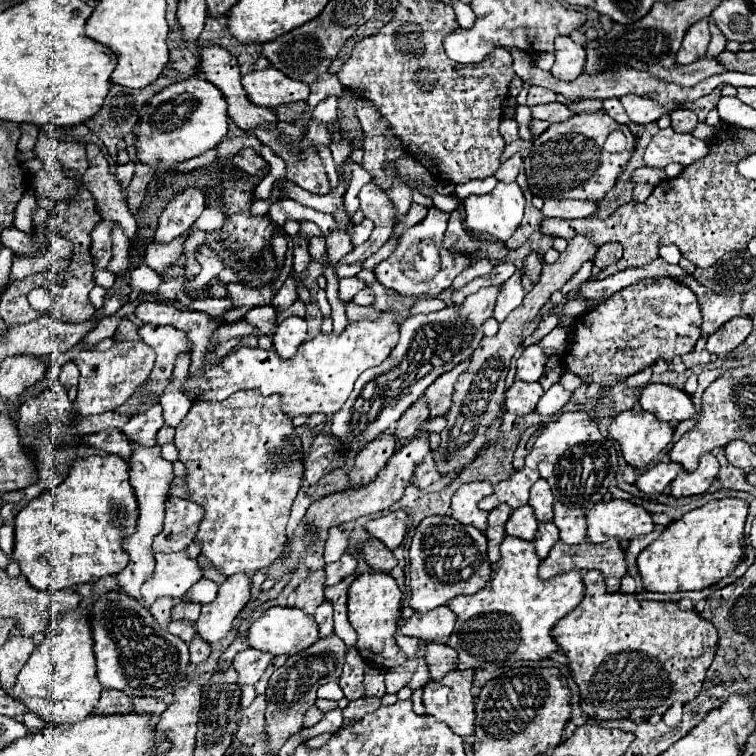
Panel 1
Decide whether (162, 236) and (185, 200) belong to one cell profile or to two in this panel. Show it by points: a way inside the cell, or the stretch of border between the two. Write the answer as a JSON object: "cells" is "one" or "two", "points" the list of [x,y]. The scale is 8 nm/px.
{"cells":"one","points":[[164,219]]}

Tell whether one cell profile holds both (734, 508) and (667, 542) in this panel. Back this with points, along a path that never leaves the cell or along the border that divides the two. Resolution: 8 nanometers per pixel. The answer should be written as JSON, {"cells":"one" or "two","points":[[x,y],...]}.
{"cells":"one","points":[[676,544]]}

